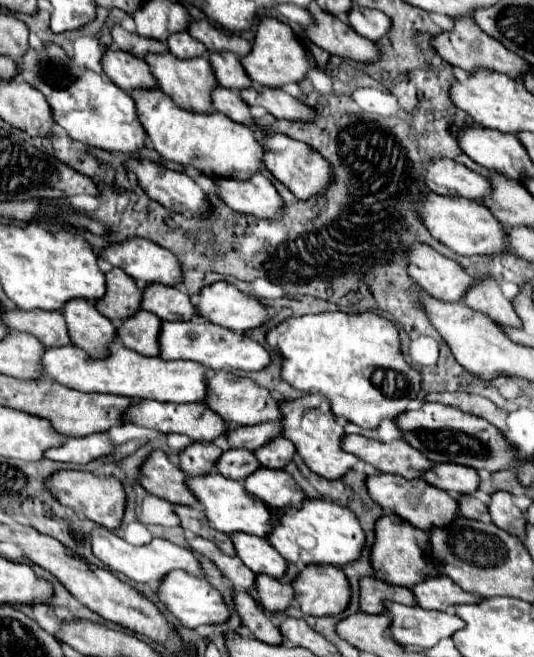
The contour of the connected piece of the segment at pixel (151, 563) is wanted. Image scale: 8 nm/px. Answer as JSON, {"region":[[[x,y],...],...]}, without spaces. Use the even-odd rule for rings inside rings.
{"region":[[[96,527],[90,533],[90,541],[92,541],[92,553],[110,569],[116,573],[124,573],[128,579],[132,581],[142,581],[142,583],[158,583],[168,571],[172,569],[182,569],[188,573],[200,573],[200,565],[194,557],[194,553],[190,549],[184,549],[180,545],[174,545],[166,539],[152,539],[148,545],[136,547],[130,545],[128,541],[120,539],[118,535],[114,535],[110,529],[104,527]]]}

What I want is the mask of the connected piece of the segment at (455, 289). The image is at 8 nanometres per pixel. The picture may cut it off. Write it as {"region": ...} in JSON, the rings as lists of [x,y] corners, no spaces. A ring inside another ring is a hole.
{"region":[[[414,245],[410,249],[410,265],[408,265],[408,275],[416,281],[416,285],[420,285],[428,295],[434,295],[434,299],[442,299],[444,303],[456,303],[456,301],[464,301],[466,293],[474,287],[476,279],[472,275],[468,275],[456,261],[440,255],[438,251],[434,251],[428,245]]]}

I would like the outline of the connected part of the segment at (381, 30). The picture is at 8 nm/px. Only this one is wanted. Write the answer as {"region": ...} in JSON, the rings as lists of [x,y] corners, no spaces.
{"region":[[[352,7],[352,11],[348,13],[348,21],[358,35],[362,35],[374,43],[378,43],[382,37],[386,37],[392,27],[390,17],[378,9]]]}

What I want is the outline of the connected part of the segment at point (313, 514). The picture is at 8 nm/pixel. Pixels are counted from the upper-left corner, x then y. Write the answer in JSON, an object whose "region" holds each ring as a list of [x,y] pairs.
{"region":[[[302,499],[302,507],[284,507],[274,515],[274,527],[268,533],[270,545],[296,565],[328,563],[346,565],[360,557],[364,547],[364,531],[354,513],[326,499]]]}

